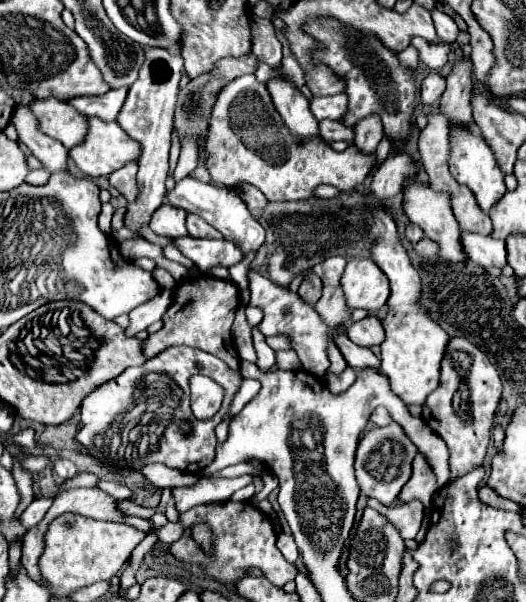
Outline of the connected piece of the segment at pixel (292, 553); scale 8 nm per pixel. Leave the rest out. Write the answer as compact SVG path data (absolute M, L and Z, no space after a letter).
M280 532L277 536L276 546L290 564L294 564L298 560L299 550L292 535Z

